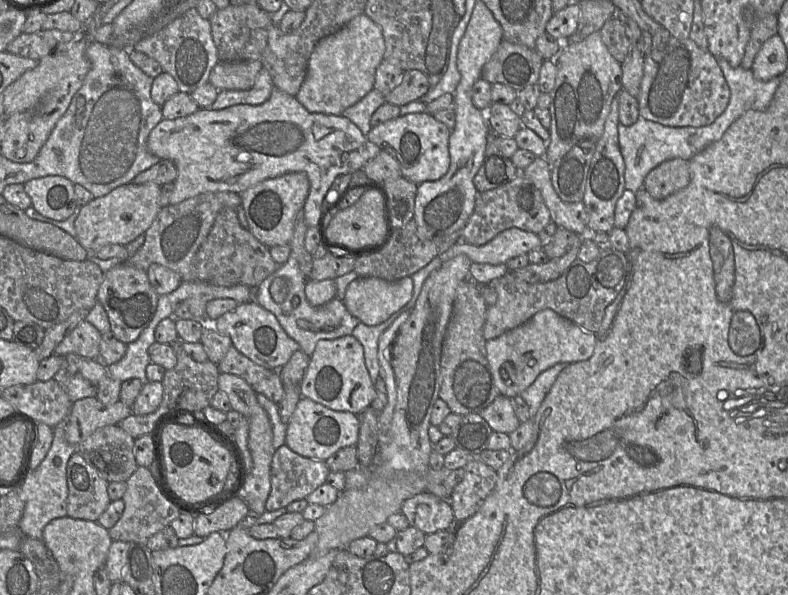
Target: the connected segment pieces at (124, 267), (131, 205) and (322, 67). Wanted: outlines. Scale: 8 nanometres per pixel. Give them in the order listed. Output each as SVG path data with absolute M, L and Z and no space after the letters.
M120 263L106 273L98 289L97 300L105 309L113 336L126 344L135 341L149 325L159 295L150 284L147 272L128 263Z
M150 182L141 185L128 183L113 189L105 196L94 198L79 209L75 220L76 239L87 251L87 258L108 244L127 245L144 235L161 209L161 186Z
M365 14L356 16L350 22L348 22L343 28L341 28L340 30L331 35L324 37L315 45L308 61L306 77L304 79L303 84L301 85L299 92L296 94L296 98L310 112L342 115L342 113L347 108L359 102L367 93L369 93L371 90L374 89L376 70L383 61L384 51L385 51L385 43L380 27Z

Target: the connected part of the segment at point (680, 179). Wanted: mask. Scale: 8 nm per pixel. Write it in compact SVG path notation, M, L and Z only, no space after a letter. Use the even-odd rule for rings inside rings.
M674 158L662 162L645 177L643 188L654 198L664 199L690 182L690 164L688 160Z

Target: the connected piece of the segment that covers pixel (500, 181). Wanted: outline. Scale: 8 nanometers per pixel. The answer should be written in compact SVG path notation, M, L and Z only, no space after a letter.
M489 131L483 163L474 177L476 189L481 193L512 181L520 170L497 147L495 131Z

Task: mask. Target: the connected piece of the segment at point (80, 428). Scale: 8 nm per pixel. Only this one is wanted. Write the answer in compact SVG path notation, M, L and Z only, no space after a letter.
M86 397L73 402L65 422L65 438L77 446L96 429L119 424L132 413L132 409L121 400L105 405L97 397Z

